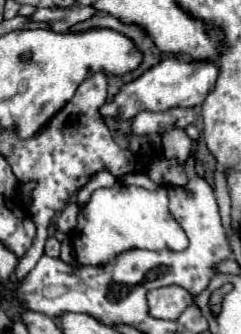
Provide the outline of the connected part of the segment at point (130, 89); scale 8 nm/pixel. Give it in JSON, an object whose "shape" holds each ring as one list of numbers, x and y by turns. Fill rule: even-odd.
{"shape":[[164,59,162,63,148,69,144,75,140,75,138,79,134,79,130,83,124,83,120,87,120,91,114,95,114,99,102,107,102,115,112,117,114,121,128,121,128,119,134,119,140,111,168,111,172,107,200,107,204,103,204,99,208,97,208,93,214,89,216,77,218,77,218,67,210,61]]}

